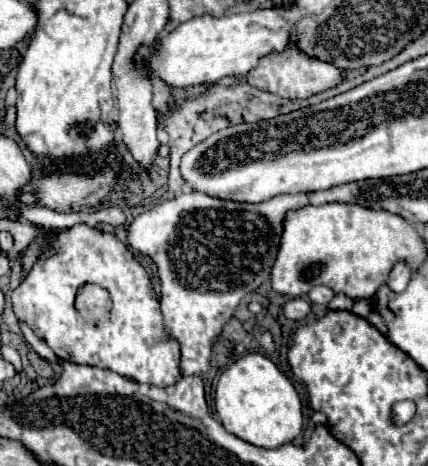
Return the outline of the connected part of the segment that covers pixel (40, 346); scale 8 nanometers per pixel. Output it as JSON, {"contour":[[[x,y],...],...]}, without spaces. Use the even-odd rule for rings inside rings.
{"contour":[[[21,323],[21,333],[23,333],[23,337],[27,339],[27,343],[29,343],[29,345],[31,345],[31,347],[33,347],[33,349],[43,357],[43,359],[53,361],[53,363],[55,363],[55,361],[59,361],[59,359],[57,359],[57,355],[47,347],[47,343],[45,343],[45,341],[41,341],[41,339],[37,339],[37,337],[35,337],[35,333],[33,333],[25,323]]]}

